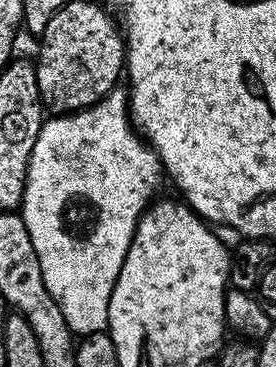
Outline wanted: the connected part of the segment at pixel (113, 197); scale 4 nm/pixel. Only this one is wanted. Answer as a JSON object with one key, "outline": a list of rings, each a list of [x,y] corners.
{"outline":[[[123,88],[111,89],[98,103],[76,113],[49,116],[40,126],[28,164],[22,216],[42,267],[46,291],[50,291],[58,307],[62,307],[62,315],[73,334],[107,330],[114,283],[118,283],[136,225],[157,196],[156,184],[160,177],[160,159],[136,132],[128,112],[128,95]]]}

